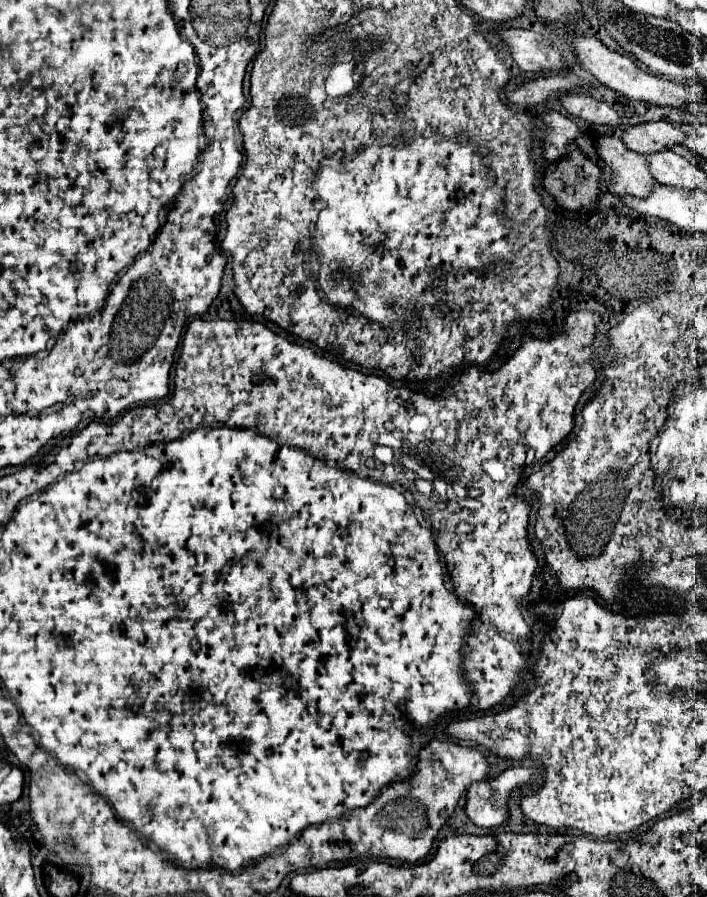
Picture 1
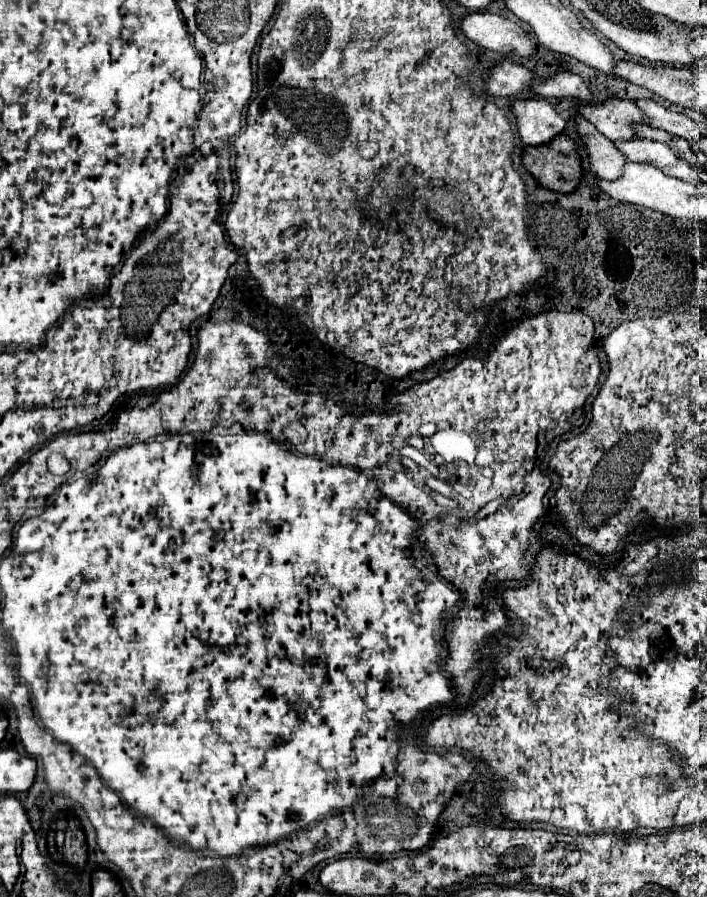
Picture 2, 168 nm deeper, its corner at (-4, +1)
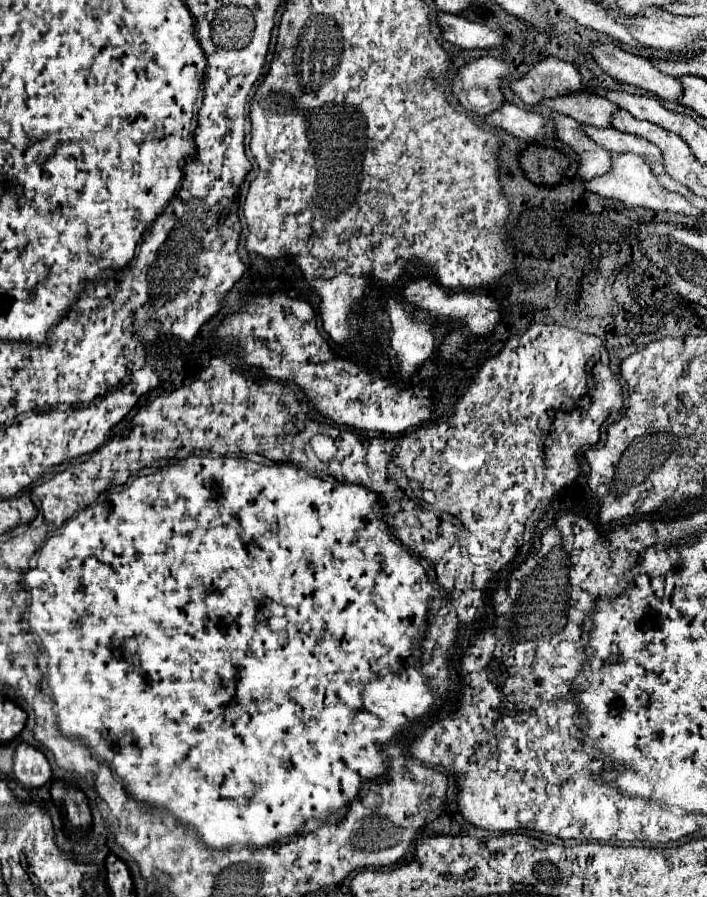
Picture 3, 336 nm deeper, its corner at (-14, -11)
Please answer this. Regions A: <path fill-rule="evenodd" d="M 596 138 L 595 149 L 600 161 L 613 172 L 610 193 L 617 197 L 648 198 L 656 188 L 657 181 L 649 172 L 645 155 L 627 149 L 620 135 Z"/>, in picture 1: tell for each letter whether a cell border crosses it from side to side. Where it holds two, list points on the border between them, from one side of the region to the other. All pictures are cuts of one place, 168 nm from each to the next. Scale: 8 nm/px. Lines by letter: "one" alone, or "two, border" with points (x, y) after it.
A: one

